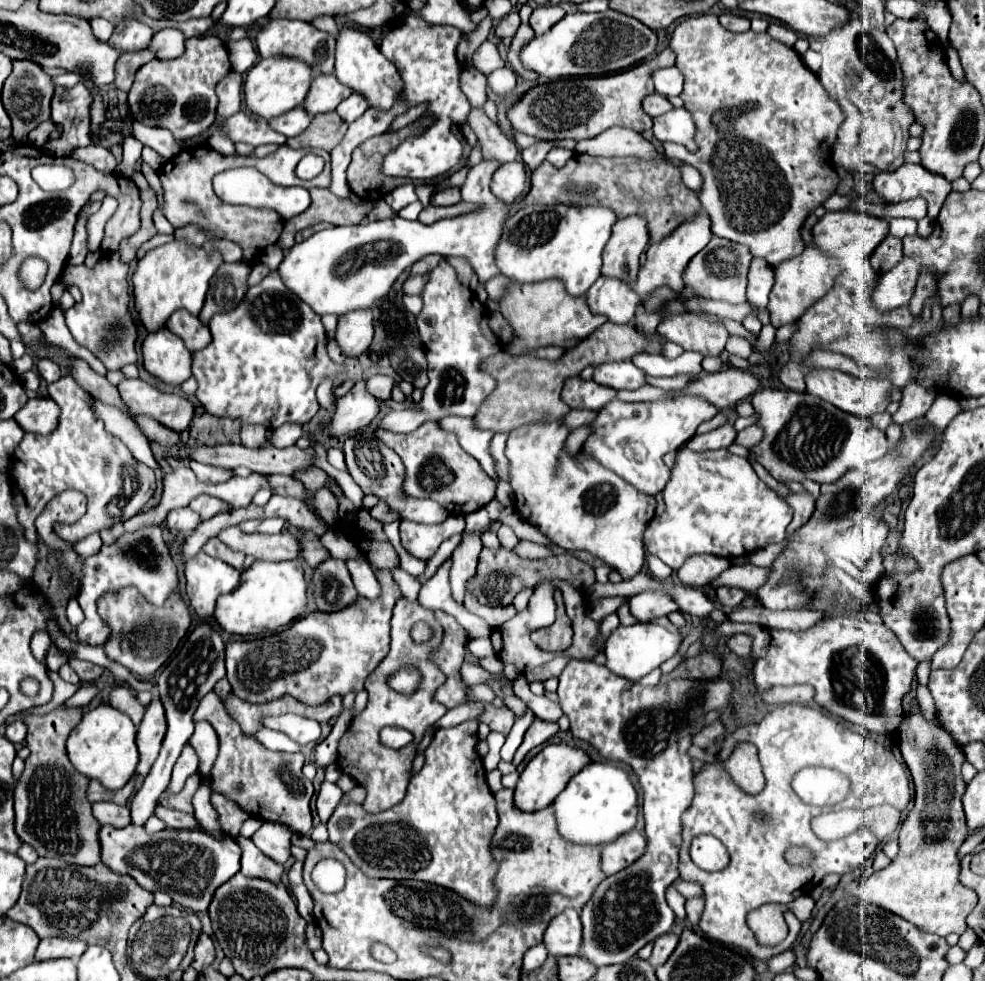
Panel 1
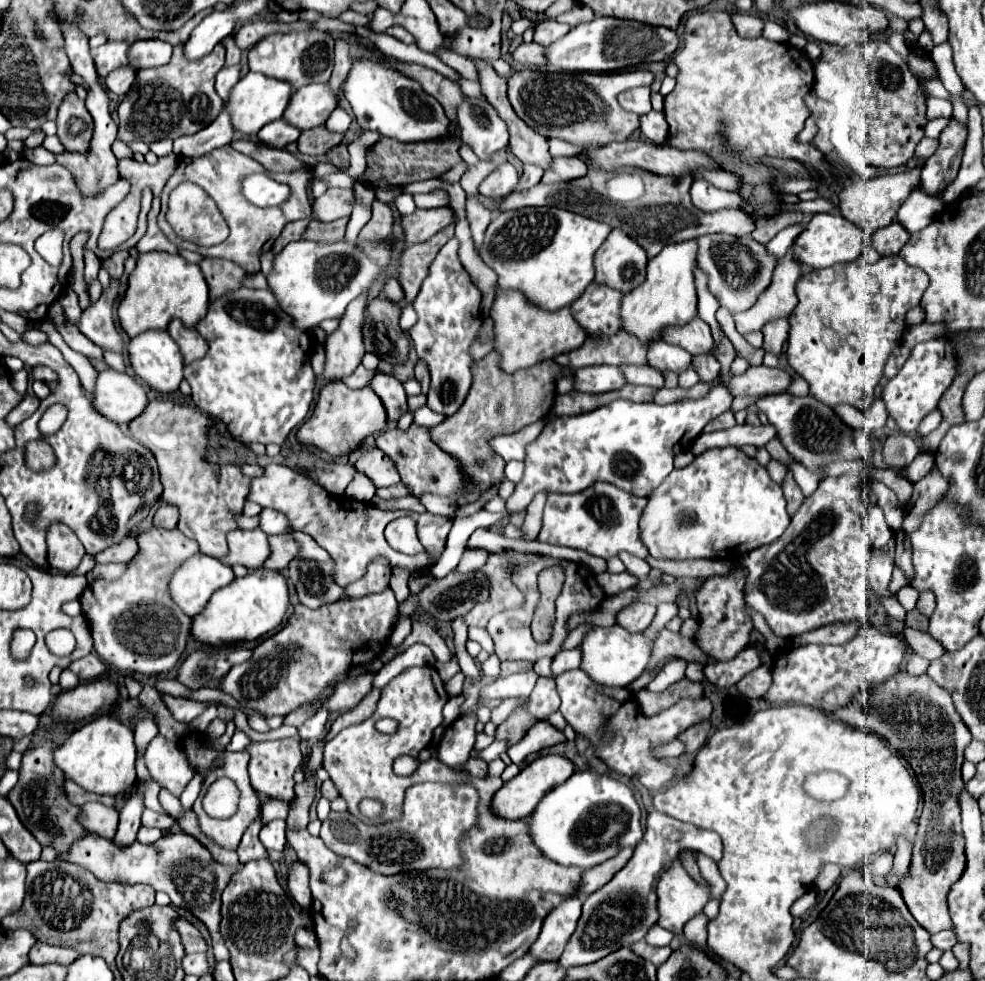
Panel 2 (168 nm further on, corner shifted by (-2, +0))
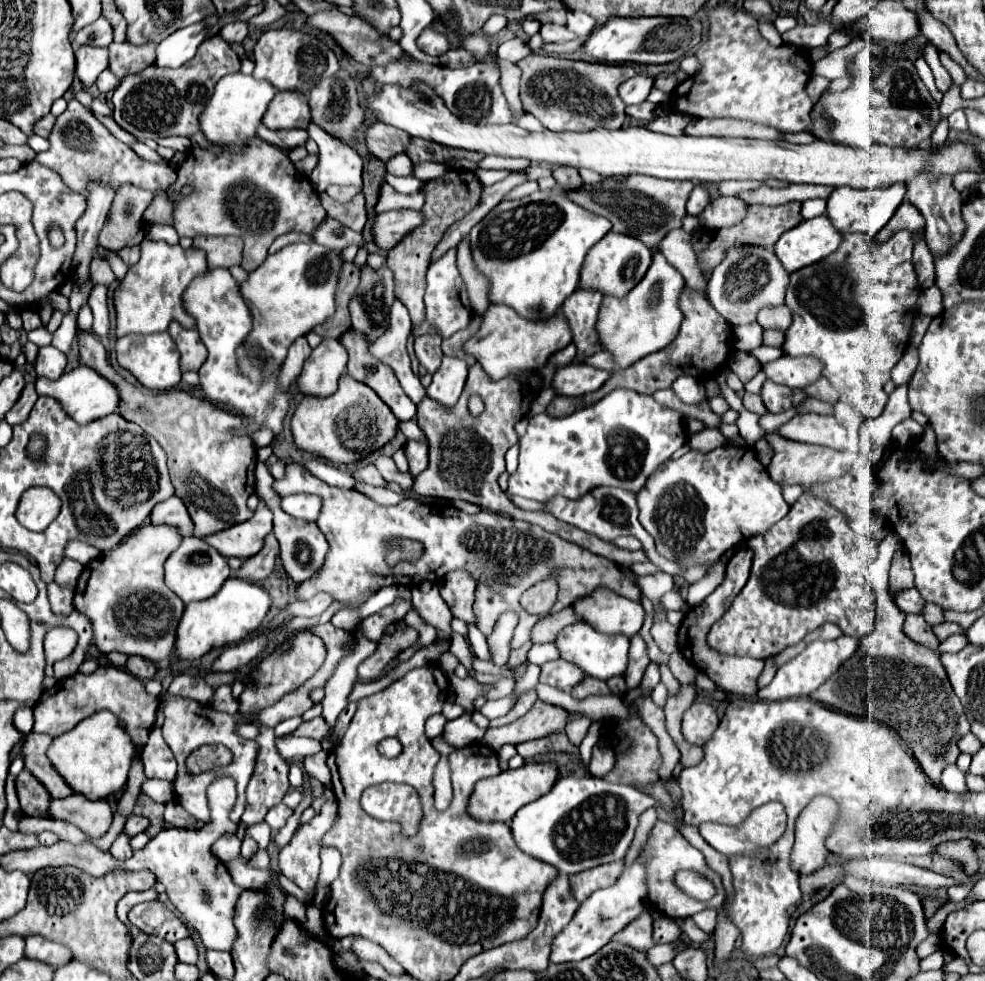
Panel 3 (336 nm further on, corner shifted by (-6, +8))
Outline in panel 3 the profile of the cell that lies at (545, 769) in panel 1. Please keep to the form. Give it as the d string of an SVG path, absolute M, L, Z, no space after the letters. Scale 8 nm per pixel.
M527 763L519 769L507 769L503 773L499 773L497 777L491 779L481 779L475 785L475 791L471 793L471 799L467 803L467 813L473 819L479 821L501 821L501 823L511 823L513 815L517 813L517 809L521 809L523 805L539 799L541 795L545 795L553 783L557 781L557 767L553 763Z

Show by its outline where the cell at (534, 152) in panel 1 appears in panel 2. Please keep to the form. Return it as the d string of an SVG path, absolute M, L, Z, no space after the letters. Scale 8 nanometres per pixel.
M523 163L523 175L521 175L521 179L519 179L519 187L517 187L517 191L523 191L523 189L529 189L529 187L533 187L533 185L537 185L539 181L541 181L541 177L543 177L543 169L541 167L535 167L535 165L527 165L527 163Z

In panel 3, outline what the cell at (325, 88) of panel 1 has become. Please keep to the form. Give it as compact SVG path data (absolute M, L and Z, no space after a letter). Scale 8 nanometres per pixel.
M279 91L263 115L263 125L269 129L307 129L311 123L307 97L295 91Z

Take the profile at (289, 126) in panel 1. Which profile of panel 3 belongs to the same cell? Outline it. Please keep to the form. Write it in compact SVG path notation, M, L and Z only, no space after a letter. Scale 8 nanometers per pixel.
M259 127L257 135L261 139L265 139L267 143L279 147L281 151L291 151L295 147L301 147L307 143L309 135L305 129L283 129L283 131L269 131L267 127Z

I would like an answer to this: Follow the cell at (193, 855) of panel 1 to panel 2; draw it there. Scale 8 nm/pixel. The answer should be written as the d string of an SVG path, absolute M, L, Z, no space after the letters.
M169 833L155 841L153 845L133 843L131 847L115 847L111 839L103 839L99 835L87 835L81 841L77 841L65 861L71 861L75 865L81 865L83 869L91 871L97 879L113 883L145 883L151 885L155 891L163 891L171 897L171 903L177 907L189 909L197 919L201 919L213 937L213 955L217 961L229 961L229 951L223 945L223 939L219 935L219 921L221 921L221 893L229 879L235 873L235 867L223 867L219 865L213 855L191 835L187 833Z

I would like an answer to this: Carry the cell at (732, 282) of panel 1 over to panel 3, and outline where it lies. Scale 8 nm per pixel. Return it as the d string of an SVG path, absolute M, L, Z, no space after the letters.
M741 245L737 249L729 249L725 261L715 267L707 283L707 297L709 297L709 303L733 327L737 327L745 323L755 323L755 317L763 307L781 305L785 299L787 285L789 285L789 273L781 267L773 251L763 247Z

